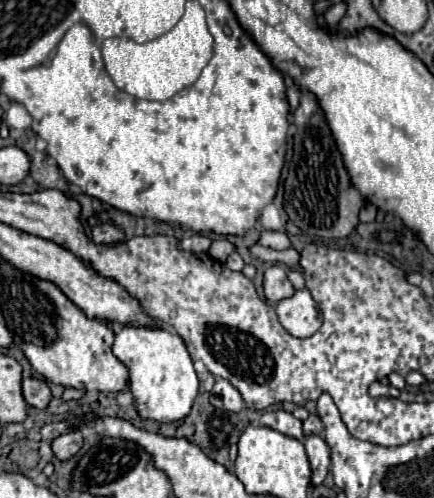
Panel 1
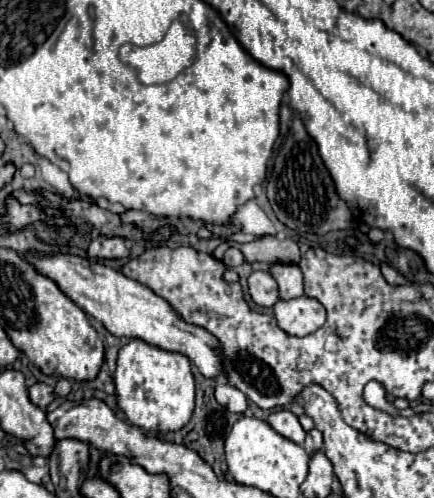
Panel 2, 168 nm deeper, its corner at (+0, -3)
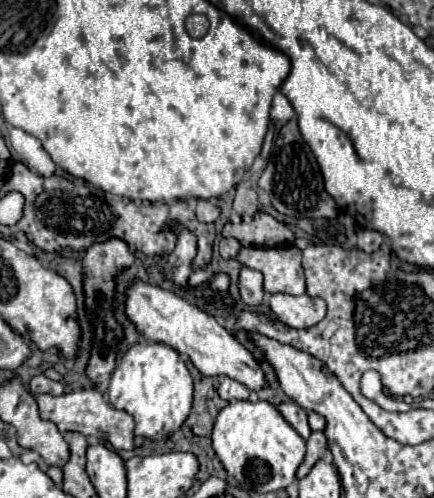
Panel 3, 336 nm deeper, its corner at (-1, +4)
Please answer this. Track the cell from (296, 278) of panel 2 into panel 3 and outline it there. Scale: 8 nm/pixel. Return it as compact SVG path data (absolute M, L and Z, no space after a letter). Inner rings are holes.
M296 245L286 247L240 247L236 261L250 269L258 269L264 275L264 293L290 293L290 295L302 295L306 293L306 287L302 289L304 281L304 269L302 269L302 251Z

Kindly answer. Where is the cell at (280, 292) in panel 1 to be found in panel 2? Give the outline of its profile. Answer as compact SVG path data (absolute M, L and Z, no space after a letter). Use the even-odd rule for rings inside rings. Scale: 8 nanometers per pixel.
M253 272L249 276L249 292L251 298L265 308L273 306L279 300L279 286L269 272Z

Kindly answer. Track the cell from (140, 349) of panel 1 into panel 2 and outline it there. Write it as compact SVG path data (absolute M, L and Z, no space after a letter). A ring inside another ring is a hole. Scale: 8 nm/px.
M139 338L121 346L115 372L117 404L125 416L147 432L181 430L195 408L195 380L191 374L191 362L185 354L165 352Z

